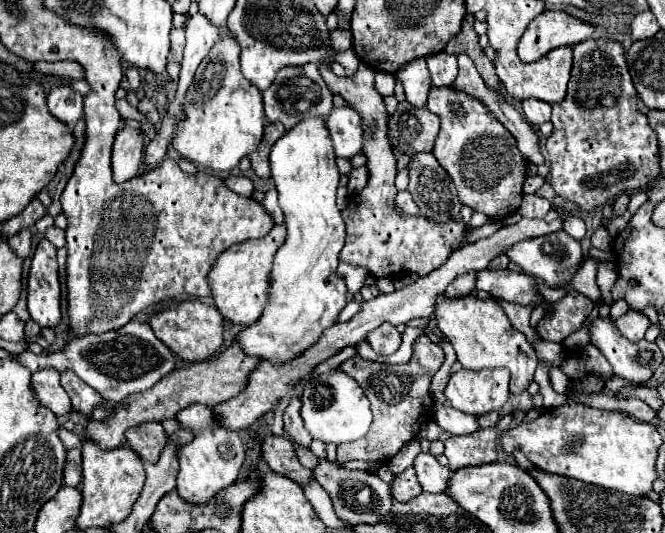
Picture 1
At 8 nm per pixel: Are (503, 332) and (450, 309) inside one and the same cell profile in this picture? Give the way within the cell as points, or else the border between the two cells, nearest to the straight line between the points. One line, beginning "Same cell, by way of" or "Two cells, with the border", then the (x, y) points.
Same cell, by way of (497, 327)

